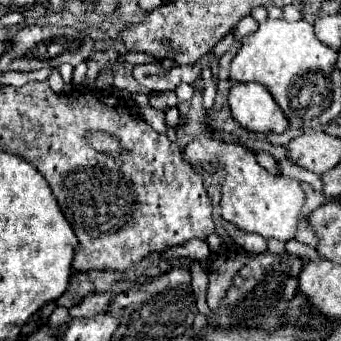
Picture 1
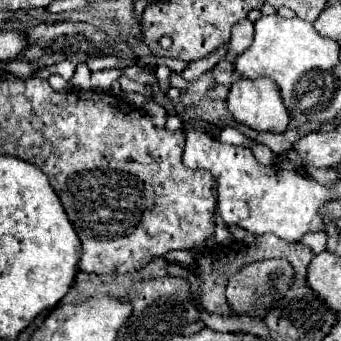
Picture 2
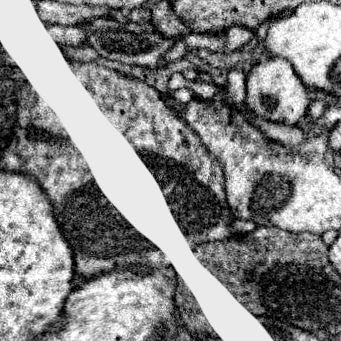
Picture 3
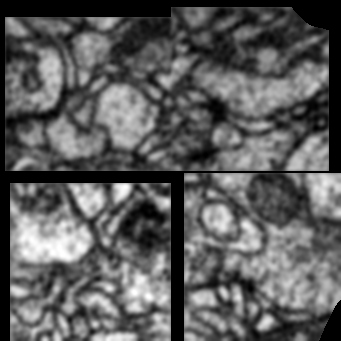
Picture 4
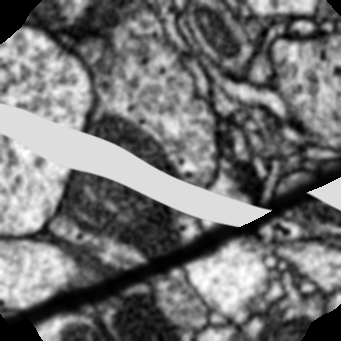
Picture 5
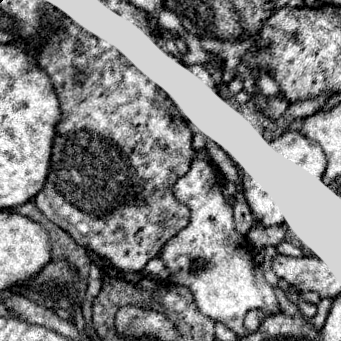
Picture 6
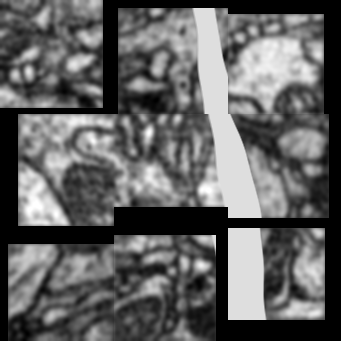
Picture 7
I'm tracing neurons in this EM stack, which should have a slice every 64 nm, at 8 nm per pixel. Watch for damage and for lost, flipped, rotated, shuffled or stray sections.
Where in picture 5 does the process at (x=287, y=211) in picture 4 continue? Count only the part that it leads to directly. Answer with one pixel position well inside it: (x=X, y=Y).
(x=150, y=143)

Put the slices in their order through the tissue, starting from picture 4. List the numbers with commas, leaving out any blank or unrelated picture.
4, 7, 1, 2, 6, 5, 3

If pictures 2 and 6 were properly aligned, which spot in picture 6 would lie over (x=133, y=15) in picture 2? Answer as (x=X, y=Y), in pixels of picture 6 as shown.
(x=263, y=6)

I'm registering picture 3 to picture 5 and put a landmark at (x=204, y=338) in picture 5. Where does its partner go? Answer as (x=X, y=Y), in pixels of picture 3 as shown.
(x=335, y=257)

